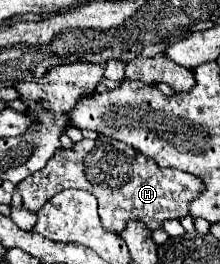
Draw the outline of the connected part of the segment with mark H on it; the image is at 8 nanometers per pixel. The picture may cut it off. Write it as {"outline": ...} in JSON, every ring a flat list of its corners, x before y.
{"outline":[[107,136,75,142,71,150,59,148,45,168,17,184,23,206,29,212,37,212,53,194,65,188,91,192,99,202,103,228,115,234,121,234,129,220,139,220,149,230,161,228,161,224,169,218,181,220,189,216,191,200,203,192,201,178,191,178,191,174,175,168,159,168,145,154,139,154,131,146]]}

